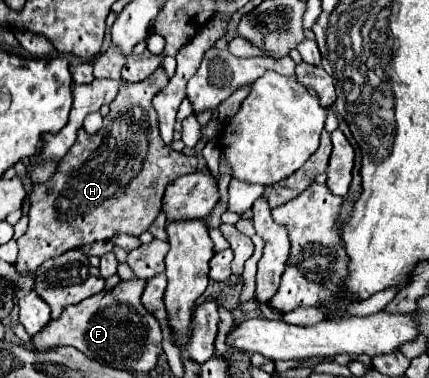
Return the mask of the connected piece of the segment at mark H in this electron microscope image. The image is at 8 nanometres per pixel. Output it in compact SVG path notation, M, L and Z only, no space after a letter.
M164 65L158 67L148 79L130 83L122 79L122 89L118 91L116 99L110 103L110 113L104 117L104 125L96 133L86 133L84 129L78 131L78 139L70 153L58 163L56 173L46 183L34 183L30 193L30 223L28 231L18 239L18 261L16 261L16 273L34 273L44 261L62 255L64 251L76 249L86 243L94 241L108 241L116 233L126 235L142 235L148 231L148 227L154 223L154 219L160 215L160 203L164 189L174 179L194 173L198 169L198 159L174 151L170 145L162 143L156 111L152 109L152 97L166 87L168 75L164 71Z

